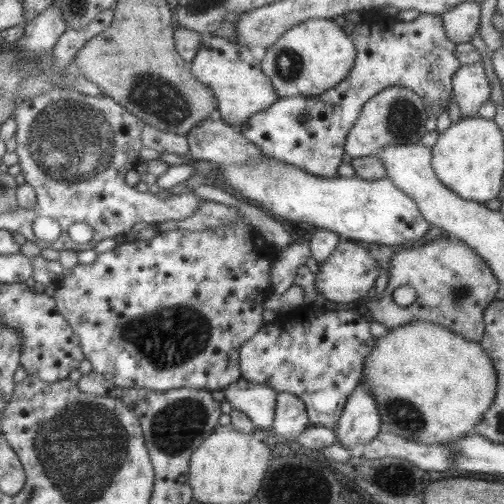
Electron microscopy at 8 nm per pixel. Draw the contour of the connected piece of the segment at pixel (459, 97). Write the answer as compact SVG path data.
M482 59L475 64L459 65L451 77L452 96L463 117L477 116L477 110L489 100L489 81L481 61Z

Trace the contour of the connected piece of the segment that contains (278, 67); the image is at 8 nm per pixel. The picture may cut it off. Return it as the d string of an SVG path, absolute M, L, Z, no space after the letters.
M309 18L285 30L272 46L260 52L259 55L261 72L268 78L276 96L315 96L334 87L344 76L347 76L355 58L355 47L347 39L342 28L332 20Z

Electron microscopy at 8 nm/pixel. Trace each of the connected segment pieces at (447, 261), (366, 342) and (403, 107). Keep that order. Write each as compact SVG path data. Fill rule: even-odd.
M442 234L439 238L420 246L402 247L401 250L392 254L390 259L389 280L387 280L387 286L385 286L383 293L379 298L369 297L367 304L364 304L365 312L371 316L371 320L386 327L396 327L408 322L426 320L448 328L456 335L465 338L465 340L478 342L479 337L483 334L483 309L495 299L498 285L487 263L464 242L449 234ZM403 285L411 286L416 291L416 300L411 303L411 306L397 306L392 301L392 292L397 286Z
M322 309L319 316L302 318L299 314L292 314L278 318L276 322L264 322L263 328L259 328L249 340L240 344L240 376L255 384L267 385L276 392L283 391L295 395L303 401L309 424L333 430L347 397L360 384L362 362L374 341L369 333L368 323L364 315L350 309Z
M389 85L372 96L365 104L353 127L347 133L344 142L344 153L350 157L372 155L390 144L415 144L427 132L425 122L428 118L423 99L415 91L405 86Z

